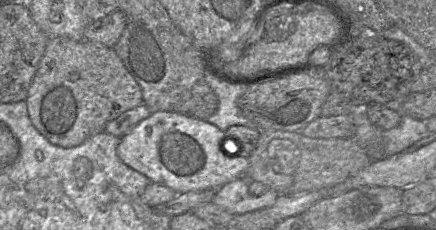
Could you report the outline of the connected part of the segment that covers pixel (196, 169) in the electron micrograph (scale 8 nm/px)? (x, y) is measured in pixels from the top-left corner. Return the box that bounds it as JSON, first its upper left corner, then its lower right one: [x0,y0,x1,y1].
[116,111,249,194]

